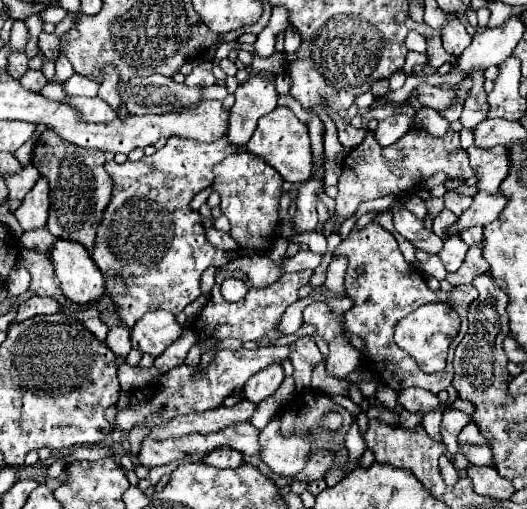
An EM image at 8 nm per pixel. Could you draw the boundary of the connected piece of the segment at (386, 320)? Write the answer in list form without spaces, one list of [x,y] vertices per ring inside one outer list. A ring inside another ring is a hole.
[[[369,223],[363,231],[351,231],[351,235],[345,241],[341,241],[339,247],[335,249],[335,257],[337,255],[347,255],[347,259],[349,259],[345,287],[347,287],[347,295],[355,301],[355,305],[347,313],[343,313],[345,315],[345,335],[347,337],[357,335],[363,339],[363,343],[365,343],[363,365],[369,365],[369,367],[375,365],[375,373],[377,373],[379,381],[397,391],[401,391],[405,387],[421,387],[421,389],[437,393],[437,391],[451,387],[454,376],[455,349],[460,343],[461,337],[464,337],[467,332],[468,320],[465,315],[467,307],[451,303],[451,307],[455,307],[455,311],[461,317],[461,331],[457,333],[449,346],[445,371],[427,375],[419,369],[419,365],[403,349],[399,349],[395,345],[393,325],[399,319],[403,319],[405,315],[409,315],[411,311],[415,311],[417,307],[441,301],[441,291],[431,291],[427,287],[421,271],[403,259],[397,239],[391,233],[387,233],[381,225]],[[357,267],[361,267],[363,271],[357,273]]]

